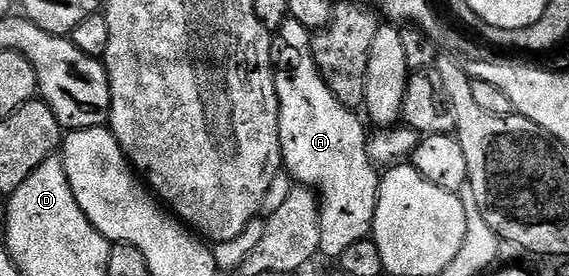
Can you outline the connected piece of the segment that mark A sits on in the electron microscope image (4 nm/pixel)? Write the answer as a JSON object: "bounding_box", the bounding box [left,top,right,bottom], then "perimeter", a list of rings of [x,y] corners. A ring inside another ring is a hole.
{"bounding_box":[273,19,379,259],"perimeter":[[[286,19],[273,42],[273,64],[275,87],[279,99],[279,143],[281,163],[284,172],[294,177],[298,186],[306,186],[315,191],[320,202],[321,248],[322,254],[339,259],[351,243],[366,240],[372,234],[373,220],[377,210],[377,190],[379,188],[378,166],[370,160],[370,138],[365,135],[358,114],[349,109],[327,87],[323,75],[315,67],[313,58],[313,38],[311,31],[303,23]]]}

